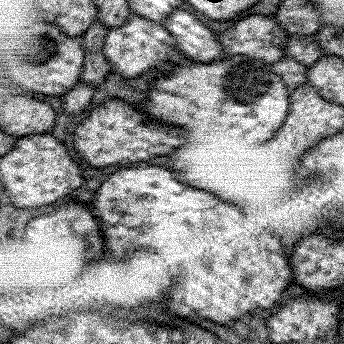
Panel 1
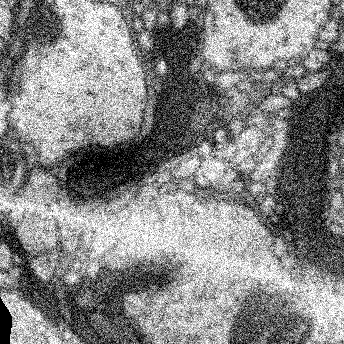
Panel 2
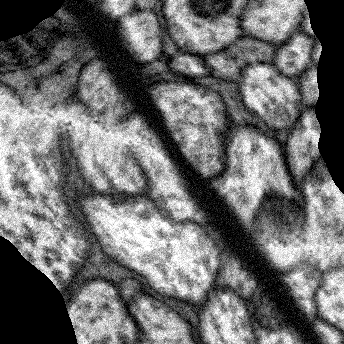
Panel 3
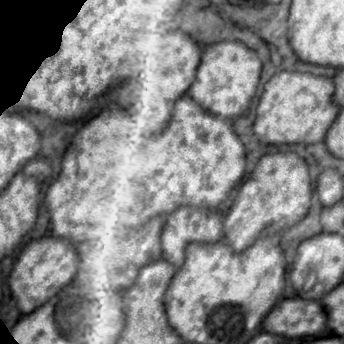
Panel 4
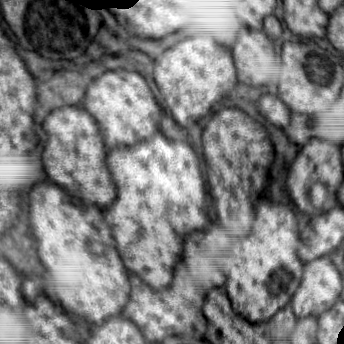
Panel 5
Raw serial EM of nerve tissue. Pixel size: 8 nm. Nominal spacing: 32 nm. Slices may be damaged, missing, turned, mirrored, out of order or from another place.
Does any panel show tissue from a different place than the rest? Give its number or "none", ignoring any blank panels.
2

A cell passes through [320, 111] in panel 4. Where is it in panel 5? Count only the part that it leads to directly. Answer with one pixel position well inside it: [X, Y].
[196, 74]

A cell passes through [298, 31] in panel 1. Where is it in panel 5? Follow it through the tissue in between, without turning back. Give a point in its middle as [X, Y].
[335, 326]

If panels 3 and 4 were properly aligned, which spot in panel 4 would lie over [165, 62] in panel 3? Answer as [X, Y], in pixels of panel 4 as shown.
[331, 164]

